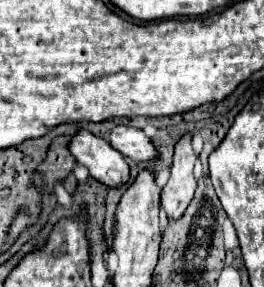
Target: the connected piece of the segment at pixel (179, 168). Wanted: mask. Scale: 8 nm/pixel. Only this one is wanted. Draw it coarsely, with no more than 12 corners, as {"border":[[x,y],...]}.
{"border":[[192,135],[174,147],[162,211],[178,219],[194,197]]}

